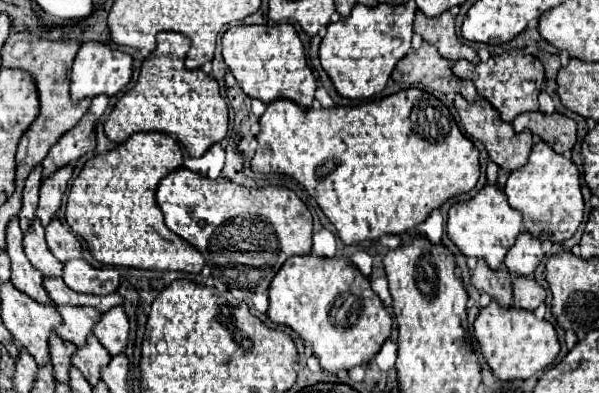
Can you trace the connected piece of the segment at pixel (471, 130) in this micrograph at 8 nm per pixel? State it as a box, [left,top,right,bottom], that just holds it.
[455,94,533,170]

